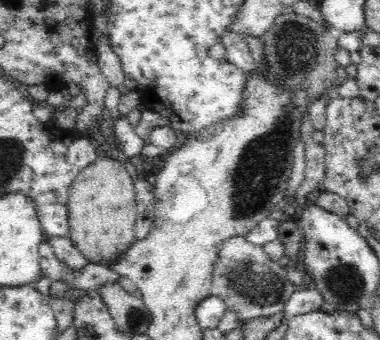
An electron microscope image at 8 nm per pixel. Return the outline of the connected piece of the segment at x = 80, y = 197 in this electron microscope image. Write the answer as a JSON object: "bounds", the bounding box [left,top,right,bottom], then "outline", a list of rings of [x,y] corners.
{"bounds":[68,156,137,265],"outline":[[[107,156],[88,164],[74,180],[68,196],[69,237],[88,263],[110,265],[137,240],[134,232],[137,204],[134,162],[121,163]]]}

